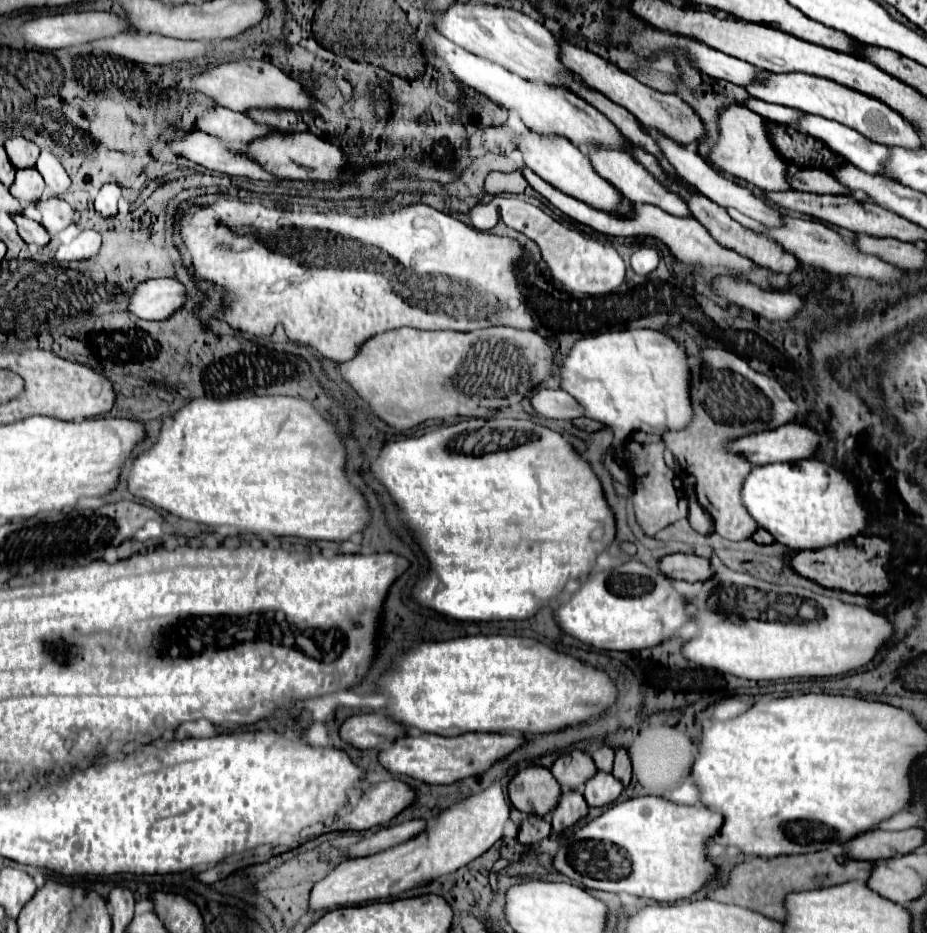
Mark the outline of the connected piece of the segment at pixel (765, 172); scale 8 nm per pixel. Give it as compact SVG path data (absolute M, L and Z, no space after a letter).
M728 105L718 115L718 141L712 145L708 153L708 161L718 169L732 177L744 179L760 189L766 191L786 191L790 189L786 183L786 169L790 163L786 163L774 149L774 145L768 139L766 133L766 119L758 117L750 109L742 105Z

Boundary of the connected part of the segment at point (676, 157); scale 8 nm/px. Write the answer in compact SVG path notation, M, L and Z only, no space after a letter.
M646 129L646 131L654 137L656 145L660 147L660 153L662 153L662 155L668 159L668 163L674 167L676 175L678 175L682 181L686 181L690 187L694 187L696 191L700 191L702 195L706 195L708 199L712 199L712 201L718 203L720 207L726 207L726 209L728 209L728 207L734 207L734 209L738 209L740 213L744 213L744 215L748 215L748 217L752 217L752 219L756 219L756 221L760 221L760 223L764 223L764 225L778 225L778 223L780 223L780 211L772 209L764 199L756 197L756 195L750 193L748 189L736 185L734 181L724 179L724 177L722 177L708 161L704 161L696 151L690 151L690 147L684 147L684 145L676 143L674 139L670 139L670 137L666 137L666 135L658 133L658 131L652 131L652 129Z

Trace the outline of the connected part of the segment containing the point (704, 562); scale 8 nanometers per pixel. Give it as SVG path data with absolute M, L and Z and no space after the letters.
M674 553L658 559L658 569L668 579L682 579L688 583L706 581L708 577L712 577L708 559L696 555L684 555L684 553Z

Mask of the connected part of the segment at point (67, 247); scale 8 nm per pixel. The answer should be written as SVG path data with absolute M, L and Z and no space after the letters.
M86 229L70 243L62 243L56 251L58 261L82 261L88 257L94 257L100 249L100 233Z

